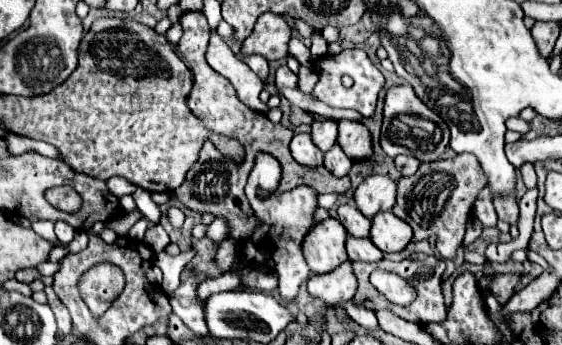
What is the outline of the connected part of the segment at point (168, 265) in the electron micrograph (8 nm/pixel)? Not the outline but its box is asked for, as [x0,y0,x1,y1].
[155,248,195,294]

